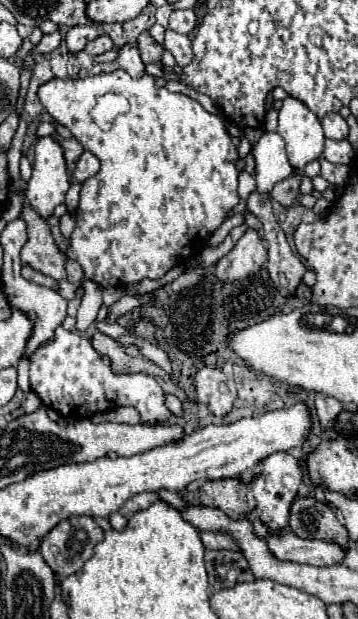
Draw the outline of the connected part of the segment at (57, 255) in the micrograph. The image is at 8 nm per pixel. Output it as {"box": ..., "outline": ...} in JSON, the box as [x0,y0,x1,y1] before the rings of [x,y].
{"box":[20,202,78,300],"outline":[[[24,202],[20,218],[28,226],[28,242],[22,248],[22,264],[32,266],[34,270],[44,272],[44,274],[52,276],[54,280],[58,280],[60,282],[60,294],[66,300],[72,300],[74,290],[78,286],[70,284],[66,280],[66,272],[64,272],[66,256],[54,244],[48,220],[42,218],[28,202]]]}

